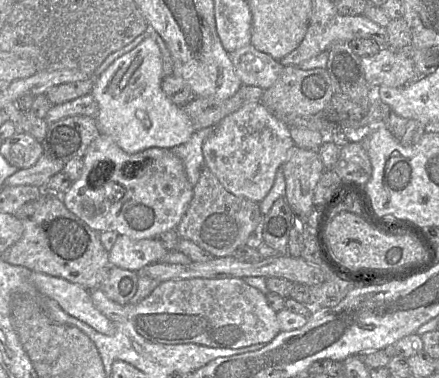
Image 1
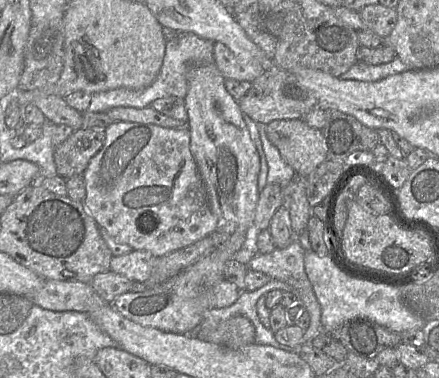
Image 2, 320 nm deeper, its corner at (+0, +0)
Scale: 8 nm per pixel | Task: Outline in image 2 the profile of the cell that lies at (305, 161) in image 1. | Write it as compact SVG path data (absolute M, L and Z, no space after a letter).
M303 119L275 120L266 127L268 139L296 174L307 177L327 160L327 145L322 131L307 125Z

